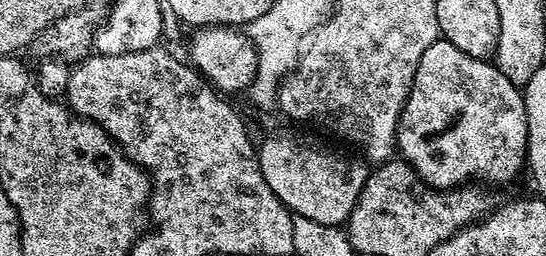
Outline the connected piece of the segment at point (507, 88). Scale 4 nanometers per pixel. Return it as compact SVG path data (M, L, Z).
M443 40L430 44L426 52L422 52L422 60L418 60L418 72L414 72L414 84L408 93L408 99L404 105L404 111L400 117L400 126L396 130L396 149L399 157L408 162L416 175L429 186L437 188L459 188L465 184L492 184L488 182L512 182L523 171L528 157L528 113L524 107L524 96L521 87L515 86L505 74L491 61L466 56L454 44Z

